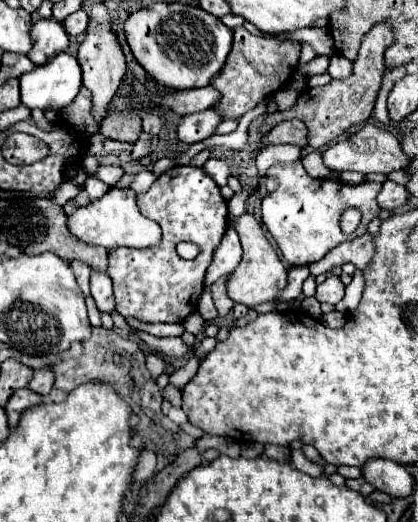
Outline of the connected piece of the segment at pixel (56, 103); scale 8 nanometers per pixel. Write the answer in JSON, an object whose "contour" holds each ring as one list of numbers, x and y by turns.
{"contour":[[64,52,64,54,56,54,56,58,52,58,52,62,46,62,44,66,36,66,36,70,20,76,20,94,22,94,22,104,32,108,40,108,40,110,54,110,60,112,64,106,68,106,78,90,82,86,82,72,80,72,80,64,76,62,76,56]]}

